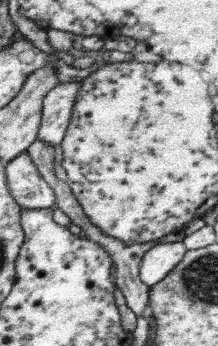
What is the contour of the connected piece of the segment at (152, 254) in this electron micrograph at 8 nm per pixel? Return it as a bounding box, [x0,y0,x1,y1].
[138,241,186,288]

